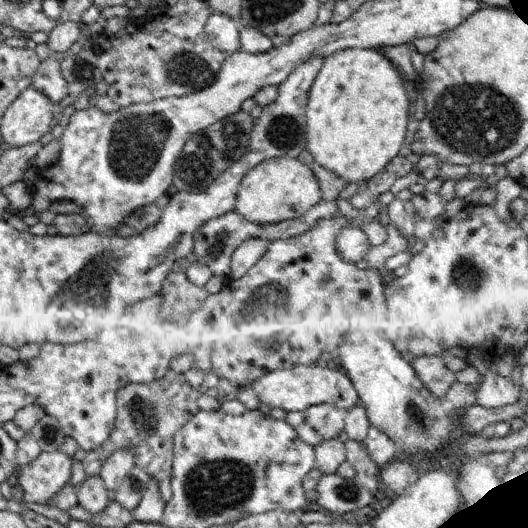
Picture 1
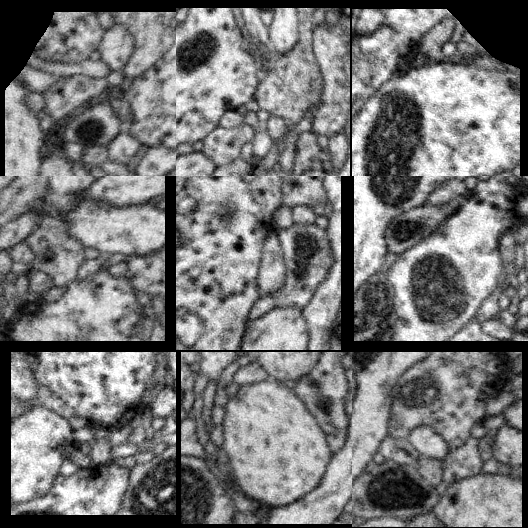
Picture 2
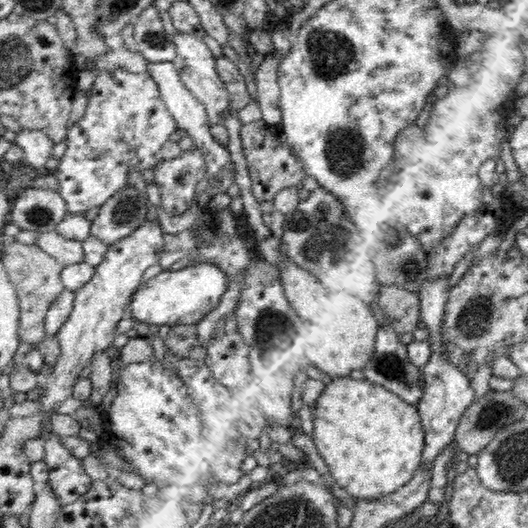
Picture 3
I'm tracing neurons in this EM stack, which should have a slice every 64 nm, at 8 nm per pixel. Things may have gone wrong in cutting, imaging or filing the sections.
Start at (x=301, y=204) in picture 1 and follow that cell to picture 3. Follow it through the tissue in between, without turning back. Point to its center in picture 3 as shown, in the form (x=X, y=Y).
(x=341, y=334)

